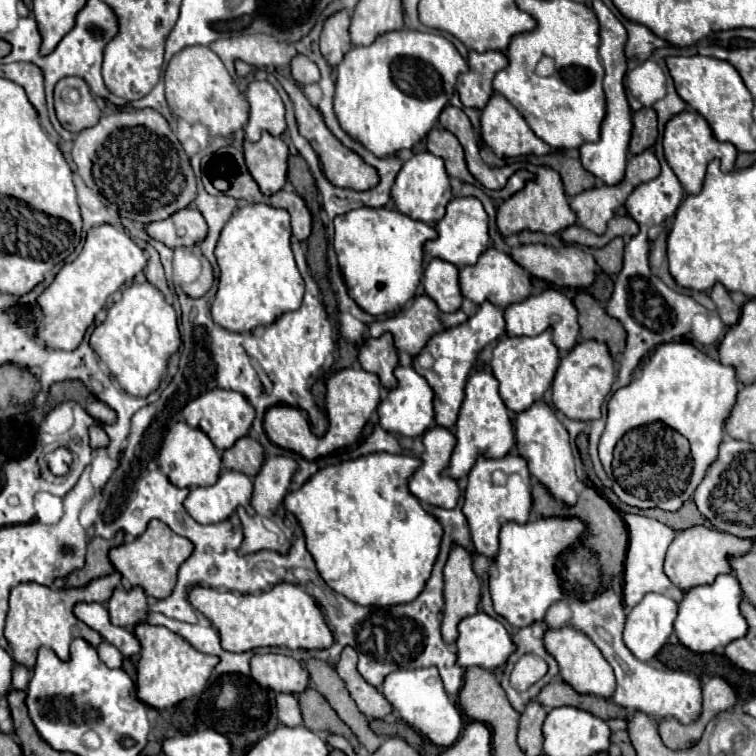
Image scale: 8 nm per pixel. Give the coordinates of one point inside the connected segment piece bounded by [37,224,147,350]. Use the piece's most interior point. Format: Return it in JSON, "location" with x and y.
{"location":[110,258]}

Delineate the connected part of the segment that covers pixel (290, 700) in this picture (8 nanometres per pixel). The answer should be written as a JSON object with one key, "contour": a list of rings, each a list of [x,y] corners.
{"contour":[[[277,694],[277,716],[285,726],[299,726],[303,722],[299,702],[293,694]]]}

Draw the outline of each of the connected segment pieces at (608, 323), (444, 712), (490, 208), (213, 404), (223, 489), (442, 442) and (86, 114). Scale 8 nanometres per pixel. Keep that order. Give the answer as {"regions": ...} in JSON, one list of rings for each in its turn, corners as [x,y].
{"regions":[[[[579,292],[573,304],[579,312],[581,338],[607,344],[613,358],[619,358],[619,354],[623,352],[623,344],[625,344],[623,326],[615,318],[607,316],[607,312],[597,304],[597,300],[591,294]]],[[[417,668],[417,670],[399,670],[385,676],[381,686],[383,696],[389,700],[389,704],[399,712],[399,716],[413,726],[419,734],[429,738],[435,746],[451,746],[463,728],[461,712],[459,708],[449,700],[443,682],[439,680],[437,668]]],[[[463,184],[461,188],[461,196],[475,196],[483,202],[485,210],[489,212],[491,216],[491,224],[489,224],[489,232],[491,232],[491,244],[503,252],[507,252],[521,268],[525,268],[531,276],[535,278],[541,278],[541,280],[547,280],[559,288],[587,288],[593,280],[595,280],[595,274],[597,274],[597,264],[595,264],[595,258],[587,252],[583,252],[581,248],[577,246],[565,246],[561,250],[555,250],[551,246],[545,246],[545,244],[529,244],[529,246],[519,246],[519,248],[509,248],[503,240],[503,236],[499,234],[497,226],[495,226],[495,206],[491,202],[491,198],[479,188],[479,186],[473,186],[473,184]]],[[[215,388],[215,390],[205,392],[203,396],[195,398],[193,402],[189,402],[183,410],[183,416],[185,416],[185,422],[191,424],[193,428],[201,428],[201,422],[207,420],[209,422],[209,430],[207,430],[209,440],[219,450],[227,450],[227,448],[231,448],[231,444],[235,444],[235,440],[243,438],[249,432],[251,422],[255,418],[255,408],[249,404],[249,400],[241,392]]],[[[223,470],[223,474],[219,476],[217,484],[209,486],[209,488],[191,488],[189,496],[185,498],[183,506],[185,510],[191,514],[191,518],[199,524],[215,524],[221,520],[227,520],[237,506],[245,506],[251,512],[249,506],[251,500],[251,480],[247,476],[243,476],[241,472],[231,472],[231,470]]],[[[433,426],[429,428],[423,436],[421,436],[421,442],[423,442],[423,454],[419,456],[421,458],[421,466],[413,472],[413,476],[409,478],[409,492],[425,502],[425,504],[431,504],[431,506],[439,506],[439,508],[455,508],[457,500],[459,500],[459,488],[457,488],[457,482],[443,474],[445,468],[449,466],[449,458],[451,458],[451,452],[455,448],[455,436],[451,430],[447,428],[439,428],[439,426]]],[[[63,78],[55,86],[55,112],[61,126],[73,134],[95,126],[101,118],[87,84],[79,78]]]]}

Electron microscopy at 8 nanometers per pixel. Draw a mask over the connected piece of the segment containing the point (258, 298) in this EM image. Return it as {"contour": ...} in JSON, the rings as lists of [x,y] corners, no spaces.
{"contour":[[[247,204],[239,208],[229,222],[223,226],[215,258],[221,270],[217,294],[211,306],[213,320],[231,332],[251,332],[257,326],[267,326],[271,320],[277,320],[283,312],[291,312],[301,306],[305,284],[295,266],[295,258],[291,252],[291,226],[289,226],[289,212],[283,208],[273,208],[267,204]]]}

